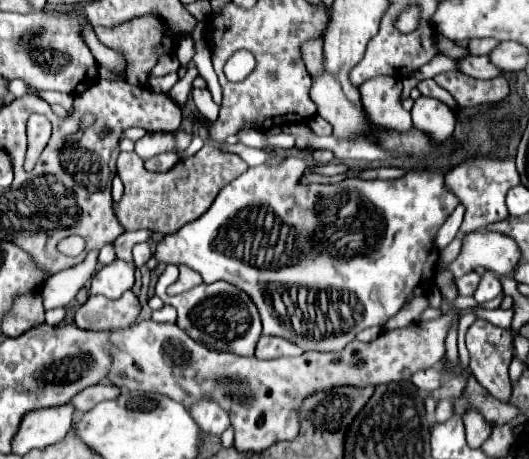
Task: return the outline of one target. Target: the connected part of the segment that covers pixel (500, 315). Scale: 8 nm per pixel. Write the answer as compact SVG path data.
M479 308L475 310L475 314L483 320L489 320L491 324L495 326L501 326L501 328L511 328L511 318L513 318L513 310L485 310L485 308Z

